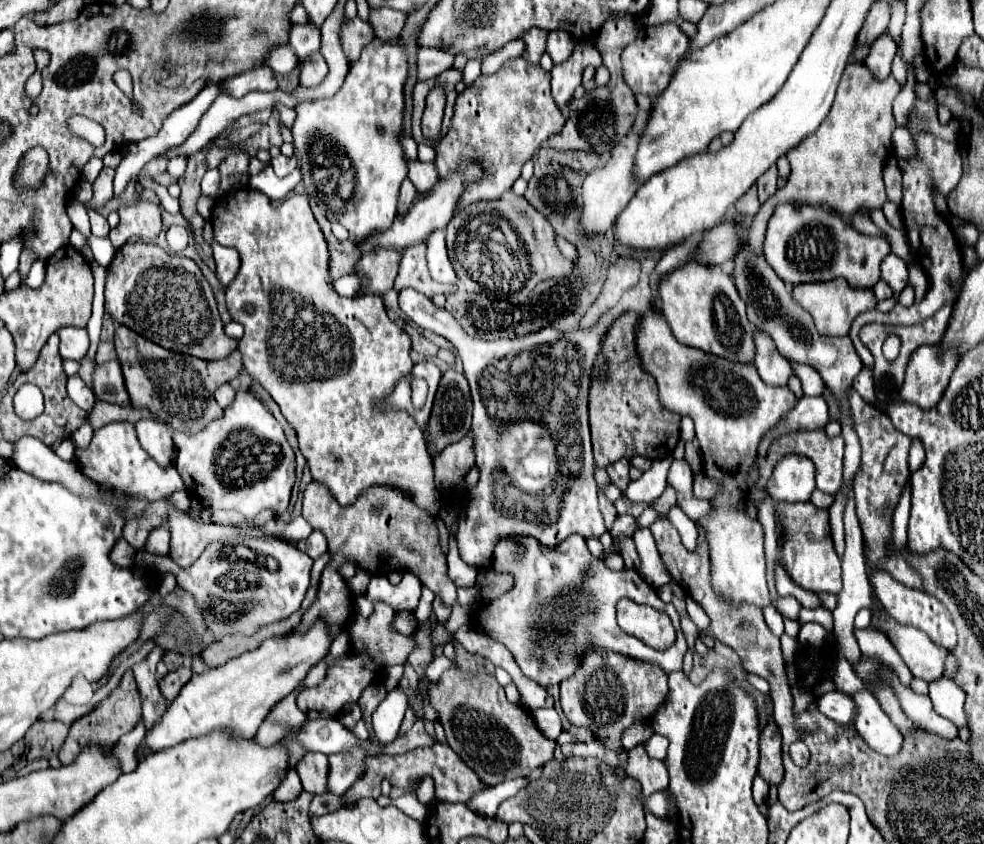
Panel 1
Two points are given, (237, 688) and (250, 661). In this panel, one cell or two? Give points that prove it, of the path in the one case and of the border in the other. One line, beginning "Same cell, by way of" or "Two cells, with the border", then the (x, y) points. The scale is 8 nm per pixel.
Same cell, by way of (246, 675)

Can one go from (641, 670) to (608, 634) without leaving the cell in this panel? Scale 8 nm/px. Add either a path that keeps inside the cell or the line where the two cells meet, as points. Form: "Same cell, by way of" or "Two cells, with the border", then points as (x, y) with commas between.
Two cells, with the border (579, 661), (581, 654), (583, 654), (583, 648), (589, 646), (589, 644), (595, 644), (595, 646), (602, 646), (634, 659), (657, 663), (667, 674)

